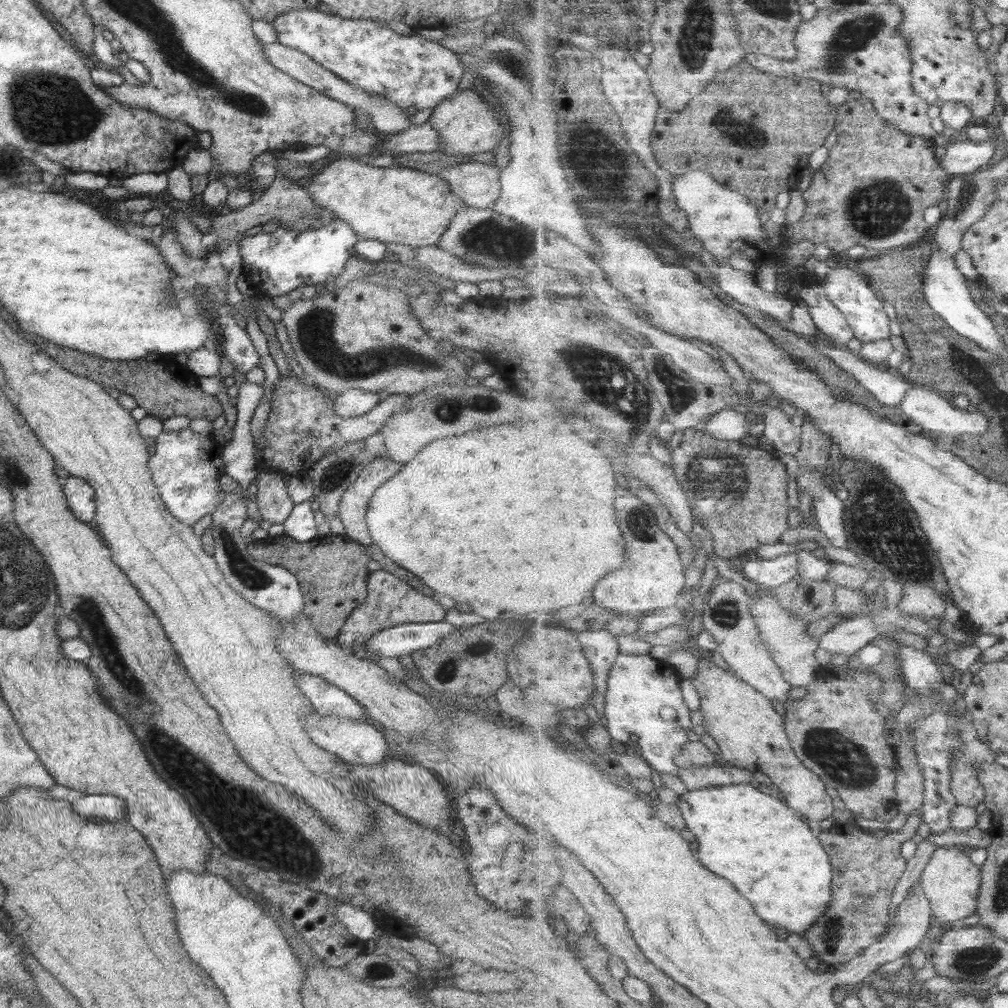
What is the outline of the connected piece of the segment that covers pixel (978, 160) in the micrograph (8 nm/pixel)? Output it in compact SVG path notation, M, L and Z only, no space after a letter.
M966 137L951 140L946 146L948 152L941 165L949 174L973 174L989 164L997 152L993 139L975 142Z

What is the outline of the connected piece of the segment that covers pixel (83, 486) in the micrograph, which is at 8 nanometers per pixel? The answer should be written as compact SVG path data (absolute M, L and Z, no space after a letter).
M69 475L62 486L62 491L66 498L67 508L73 517L92 525L96 506L93 489L81 478Z

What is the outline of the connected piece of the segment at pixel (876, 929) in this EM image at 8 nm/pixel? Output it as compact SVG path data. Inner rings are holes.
M910 813L904 826L897 831L889 831L882 838L875 838L870 829L862 829L853 822L833 824L829 830L822 830L821 842L829 846L833 858L833 902L827 914L801 934L812 947L813 956L836 967L853 960L876 944L891 920L891 906L899 880L908 869L903 858L904 842L918 840L917 832L923 818L918 813Z

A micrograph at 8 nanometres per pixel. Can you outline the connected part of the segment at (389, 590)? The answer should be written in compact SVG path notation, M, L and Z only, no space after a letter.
M381 570L371 571L366 578L366 599L356 606L346 618L340 631L336 634L337 644L349 648L358 648L378 630L388 626L411 622L439 622L443 621L445 610L436 601L412 587L394 575Z

